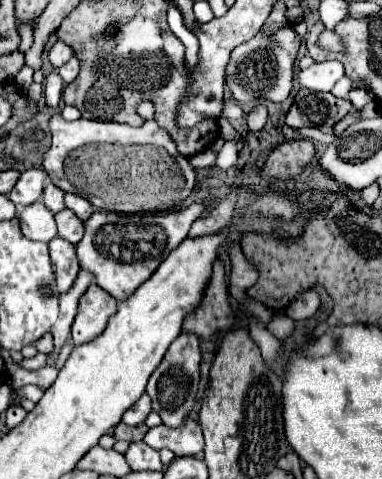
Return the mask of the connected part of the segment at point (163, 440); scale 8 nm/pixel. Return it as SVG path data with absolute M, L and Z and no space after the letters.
M186 418L186 424L180 428L168 426L150 428L144 436L144 442L154 450L168 448L176 456L196 456L204 450L202 428L196 422L192 422L192 418Z

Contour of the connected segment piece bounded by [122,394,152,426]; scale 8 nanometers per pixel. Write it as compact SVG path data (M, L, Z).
M142 394L142 398L140 398L134 406L130 406L130 410L124 412L122 422L130 424L130 426L144 424L144 420L146 420L148 414L150 414L150 410L152 410L152 408L150 408L150 396L148 396L148 394Z

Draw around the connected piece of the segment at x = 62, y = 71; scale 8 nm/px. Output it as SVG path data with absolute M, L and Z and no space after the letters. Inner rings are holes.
M70 58L70 62L66 62L64 66L58 68L58 74L62 76L62 80L64 80L66 84L70 84L70 82L78 76L78 70L80 70L78 60L76 60L76 58Z

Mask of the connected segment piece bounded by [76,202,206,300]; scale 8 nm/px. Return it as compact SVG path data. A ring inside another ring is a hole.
M194 202L190 208L172 214L118 214L118 212L94 212L84 222L84 238L76 244L80 266L90 270L98 278L98 286L104 288L116 300L126 300L134 290L146 282L160 262L188 236L188 230L196 218L206 210L204 202Z

